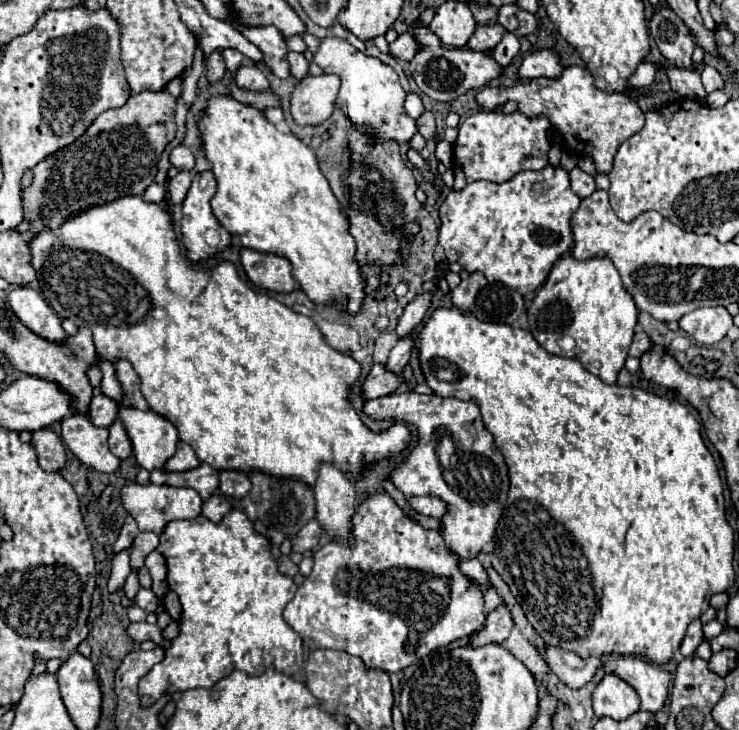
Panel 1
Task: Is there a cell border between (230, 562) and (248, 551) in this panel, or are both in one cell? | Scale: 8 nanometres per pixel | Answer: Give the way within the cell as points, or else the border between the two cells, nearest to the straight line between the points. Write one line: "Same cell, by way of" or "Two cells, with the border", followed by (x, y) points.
Same cell, by way of (240, 560)

